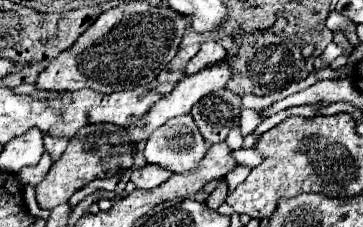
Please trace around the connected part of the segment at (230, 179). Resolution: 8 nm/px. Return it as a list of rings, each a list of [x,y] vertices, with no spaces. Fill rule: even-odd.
[[[238,165],[238,168],[234,168],[228,176],[226,176],[226,182],[228,183],[228,191],[232,192],[240,182],[246,180],[246,176],[250,174],[250,168],[248,166]]]

